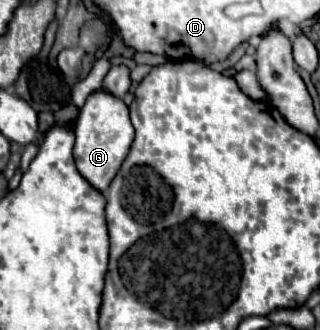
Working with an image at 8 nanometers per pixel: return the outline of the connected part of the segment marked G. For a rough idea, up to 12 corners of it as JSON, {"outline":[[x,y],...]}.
{"outline":[[103,89],[75,121],[77,169],[103,193],[135,137],[129,107]]}

